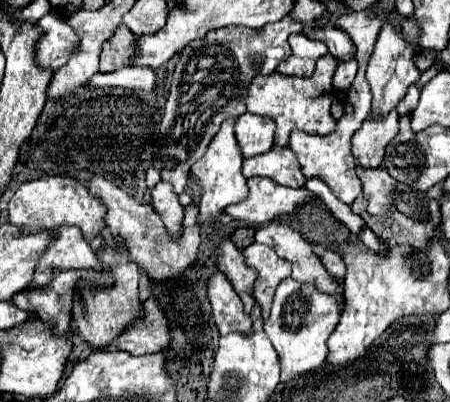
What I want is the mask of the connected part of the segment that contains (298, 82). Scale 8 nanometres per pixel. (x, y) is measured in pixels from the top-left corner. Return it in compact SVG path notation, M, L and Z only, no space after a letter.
M324 55L318 59L316 73L306 79L284 77L280 73L272 73L268 77L256 75L250 83L246 107L248 111L260 113L263 117L270 117L275 121L276 129L274 145L284 147L289 144L289 135L292 129L300 129L312 135L330 135L336 127L336 119L330 113L332 103L332 71L336 71L338 59L332 55Z

